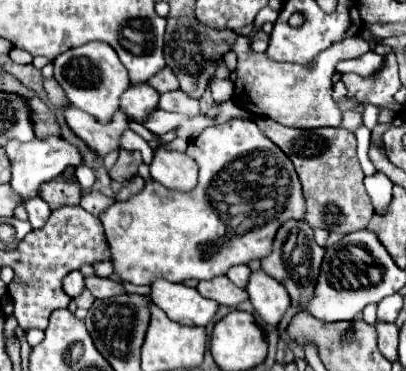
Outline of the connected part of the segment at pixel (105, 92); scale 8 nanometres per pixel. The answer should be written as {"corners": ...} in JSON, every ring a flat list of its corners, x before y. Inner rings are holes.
{"corners":[[90,42,80,48,66,50,62,56,54,60,54,78,66,92,66,98,72,106,92,114,100,122,108,122,116,108,120,108,120,94,128,88,128,72,116,52,104,42]]}

